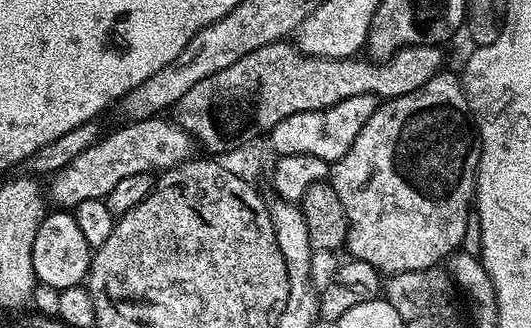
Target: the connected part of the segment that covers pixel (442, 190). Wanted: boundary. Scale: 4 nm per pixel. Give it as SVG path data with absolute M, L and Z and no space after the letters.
M441 71L431 77L421 89L415 89L402 95L385 100L366 119L352 139L352 145L345 153L339 154L330 165L330 183L334 187L336 197L340 201L343 216L346 218L346 246L353 258L370 263L381 274L409 273L419 269L429 269L437 266L444 258L457 252L468 233L468 217L470 221L470 206L474 201L476 187L476 158L478 156L478 138L474 122L468 112L468 104L464 98L464 91L459 80L447 77L447 72Z

